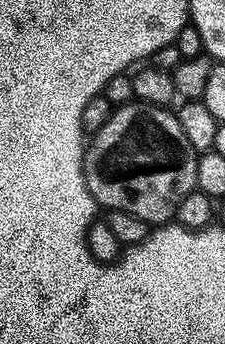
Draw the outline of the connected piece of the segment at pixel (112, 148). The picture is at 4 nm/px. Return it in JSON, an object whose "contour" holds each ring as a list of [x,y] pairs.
{"contour":[[[135,99],[128,105],[117,106],[111,113],[114,114],[99,127],[91,141],[89,138],[84,149],[88,191],[103,210],[128,211],[128,215],[137,215],[152,227],[165,225],[177,214],[180,199],[195,192],[199,154],[188,141],[177,112],[169,108]]]}

